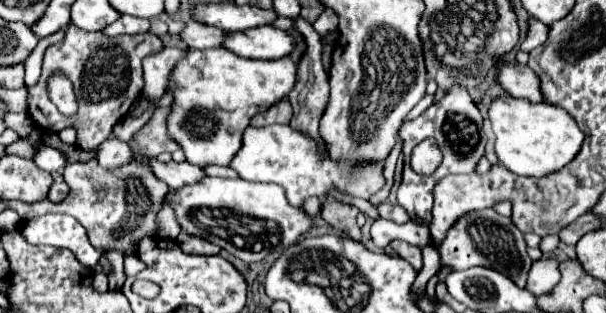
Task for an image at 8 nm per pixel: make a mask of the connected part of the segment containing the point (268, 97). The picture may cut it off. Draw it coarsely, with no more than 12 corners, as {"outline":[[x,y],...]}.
{"outline":[[187,49],[169,75],[167,133],[229,165],[297,65]]}

